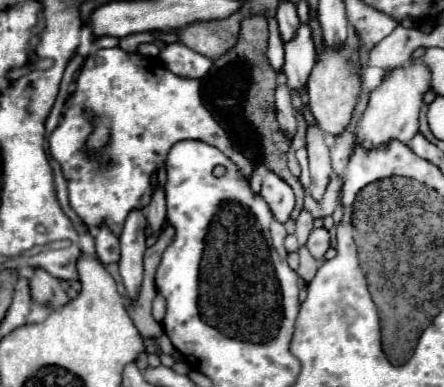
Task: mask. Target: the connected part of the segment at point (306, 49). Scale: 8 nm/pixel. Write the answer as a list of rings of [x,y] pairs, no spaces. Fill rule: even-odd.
[[[301,22],[295,36],[285,42],[285,74],[287,84],[293,90],[301,90],[309,78],[309,70],[315,62],[315,42],[311,34],[311,26],[307,22]]]

